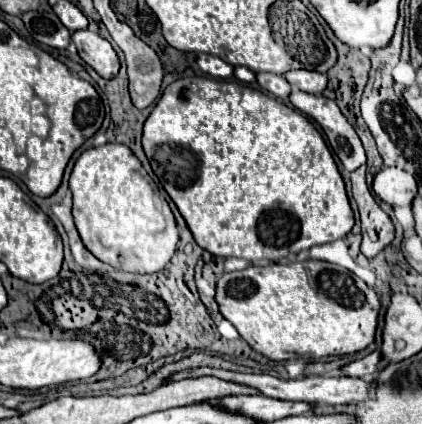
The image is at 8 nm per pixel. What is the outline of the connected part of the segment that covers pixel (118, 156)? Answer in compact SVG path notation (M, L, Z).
M106 143L102 147L86 149L74 163L70 175L72 191L72 215L76 217L76 229L84 247L100 261L112 265L114 269L128 273L156 273L166 267L178 245L178 229L174 215L159 193L156 184L147 174L136 155L120 143Z

